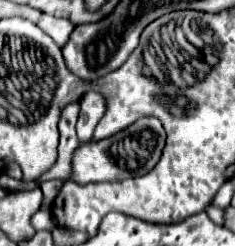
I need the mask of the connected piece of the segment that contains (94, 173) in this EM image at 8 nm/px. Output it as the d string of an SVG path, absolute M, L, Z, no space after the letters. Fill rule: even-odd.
M140 118L126 130L104 138L104 140L90 140L76 148L72 156L72 174L70 180L78 184L86 182L104 182L104 180L126 180L148 174L160 160L162 148L166 142L164 128L158 118Z

